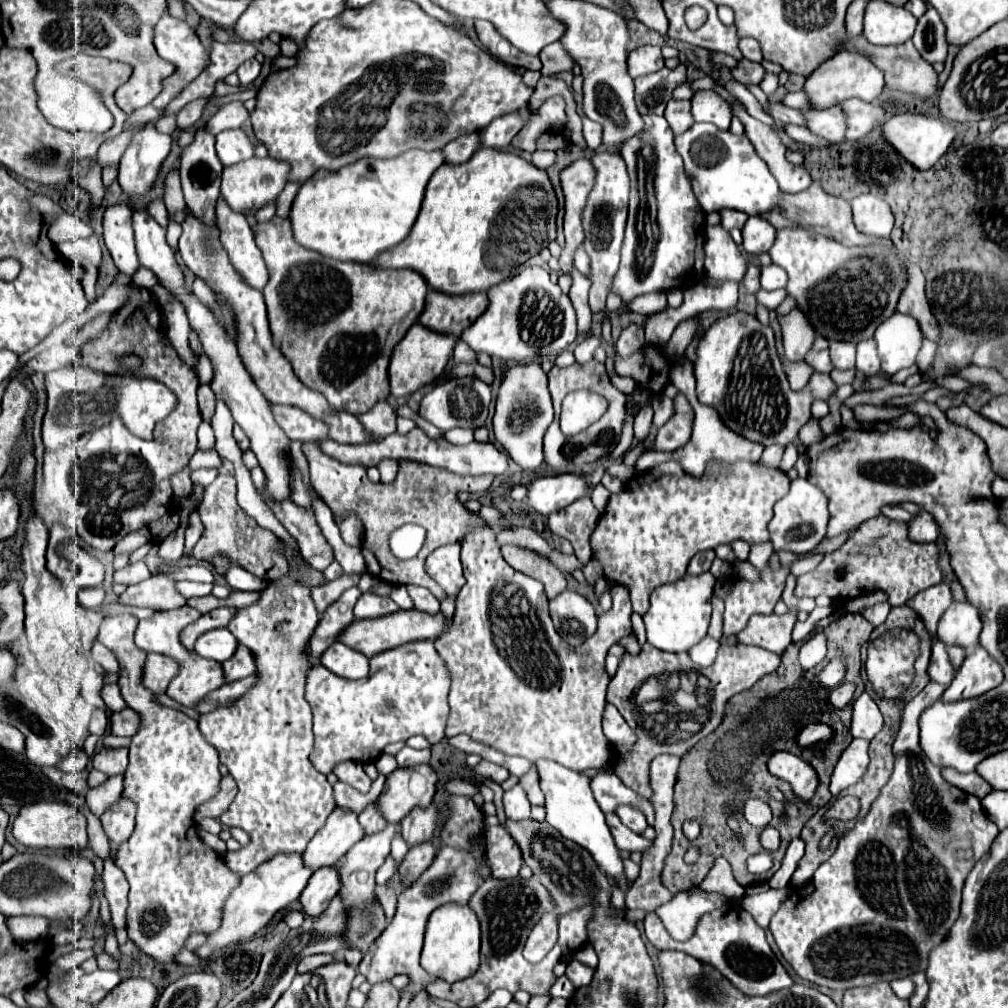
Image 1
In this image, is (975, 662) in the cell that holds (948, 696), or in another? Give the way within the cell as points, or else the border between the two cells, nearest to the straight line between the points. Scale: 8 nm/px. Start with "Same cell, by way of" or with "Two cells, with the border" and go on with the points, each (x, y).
Same cell, by way of (965, 679)

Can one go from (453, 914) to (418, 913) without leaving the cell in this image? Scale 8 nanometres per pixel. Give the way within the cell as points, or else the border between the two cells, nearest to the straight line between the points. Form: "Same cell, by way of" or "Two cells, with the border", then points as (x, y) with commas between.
Two cells, with the border (434, 979), (420, 965), (428, 919), (442, 905), (447, 905), (448, 903), (468, 904)

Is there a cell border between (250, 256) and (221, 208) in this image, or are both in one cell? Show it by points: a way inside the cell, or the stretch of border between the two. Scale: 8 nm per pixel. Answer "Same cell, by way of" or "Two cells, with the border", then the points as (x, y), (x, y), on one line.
Same cell, by way of (241, 257)

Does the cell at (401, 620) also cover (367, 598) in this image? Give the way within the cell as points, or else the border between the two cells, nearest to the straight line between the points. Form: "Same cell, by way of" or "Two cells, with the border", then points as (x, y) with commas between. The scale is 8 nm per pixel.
Two cells, with the border (355, 620), (374, 620), (374, 617), (378, 618), (386, 615), (391, 615), (392, 613), (396, 613), (396, 611), (399, 611), (400, 609)

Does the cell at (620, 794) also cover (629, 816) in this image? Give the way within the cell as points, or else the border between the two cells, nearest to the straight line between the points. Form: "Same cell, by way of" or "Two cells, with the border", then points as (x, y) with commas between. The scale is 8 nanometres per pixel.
Two cells, with the border (615, 813), (618, 808), (618, 805), (633, 805), (635, 806), (635, 808), (638, 808), (641, 812), (644, 812), (644, 815), (646, 816), (649, 825)

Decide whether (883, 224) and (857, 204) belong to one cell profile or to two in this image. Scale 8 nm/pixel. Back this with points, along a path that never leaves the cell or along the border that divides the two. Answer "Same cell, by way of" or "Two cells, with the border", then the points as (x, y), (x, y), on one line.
Same cell, by way of (869, 216)

